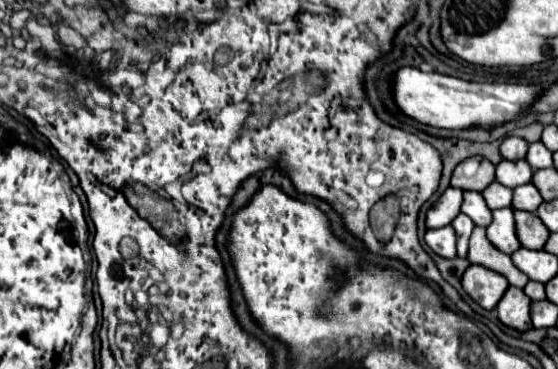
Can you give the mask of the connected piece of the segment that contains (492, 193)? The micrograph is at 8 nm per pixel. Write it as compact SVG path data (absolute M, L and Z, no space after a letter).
M496 181L492 185L488 185L488 189L482 191L482 197L484 197L488 209L492 209L492 211L512 205L512 189L508 189Z

